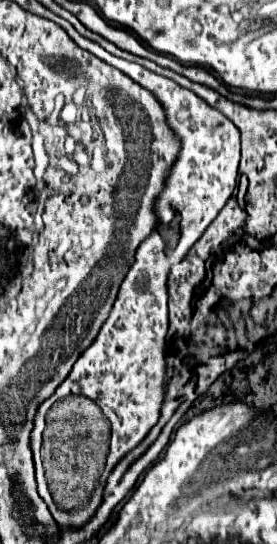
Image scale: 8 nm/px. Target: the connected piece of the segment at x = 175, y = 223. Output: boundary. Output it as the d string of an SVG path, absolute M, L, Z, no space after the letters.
M60 16L56 20L56 24L62 26L66 30L66 34L80 48L92 52L106 64L110 64L110 66L118 68L120 72L124 72L126 76L130 76L142 88L150 90L156 96L156 100L160 102L160 106L164 108L170 130L182 142L180 152L170 168L170 174L164 180L164 190L160 192L160 196L154 202L154 214L158 218L156 228L136 248L134 264L130 266L130 270L120 286L120 292L110 310L110 316L102 324L102 328L100 328L96 340L90 344L90 348L80 356L80 360L76 360L70 376L66 376L66 380L60 384L54 394L40 404L34 419L30 446L38 493L48 502L52 516L58 524L62 524L64 528L80 528L82 524L74 522L74 514L60 510L48 490L46 470L44 470L44 462L42 462L46 414L54 406L54 402L58 402L66 396L86 396L93 400L96 406L100 406L104 416L110 420L112 438L108 440L108 458L106 458L106 466L102 468L102 474L94 482L94 488L103 481L105 487L110 470L118 464L118 460L126 452L130 452L138 442L142 442L142 438L148 434L148 430L158 422L162 396L164 396L164 374L166 374L164 358L166 358L166 332L168 332L168 306L166 306L168 272L176 262L180 262L186 256L186 252L192 248L192 244L204 234L208 224L218 216L222 206L232 196L232 192L236 188L236 178L238 178L240 132L222 112L208 106L192 90L186 90L180 84L176 84L174 80L158 76L138 64L112 56L96 42L80 36L74 30L74 26L68 24Z

